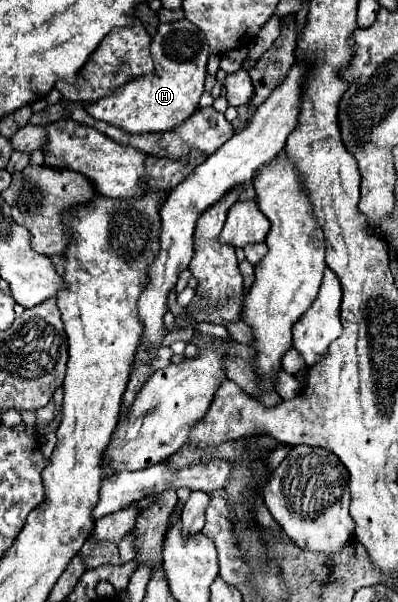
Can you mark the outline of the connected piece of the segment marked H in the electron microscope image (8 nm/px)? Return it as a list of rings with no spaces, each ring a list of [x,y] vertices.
[[[187,19],[159,25],[157,35],[151,41],[151,55],[155,61],[155,75],[133,79],[111,95],[89,103],[85,109],[93,119],[105,121],[127,133],[161,133],[179,127],[189,119],[203,95],[203,81],[207,75],[209,45],[205,35]]]

